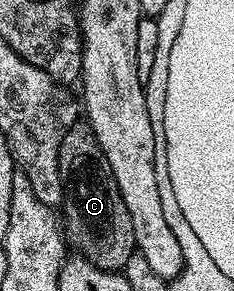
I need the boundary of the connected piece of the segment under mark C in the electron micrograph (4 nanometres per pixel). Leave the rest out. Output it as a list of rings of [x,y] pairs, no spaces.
[[[77,120],[70,131],[62,135],[58,163],[65,192],[62,229],[67,244],[71,248],[73,245],[76,248],[73,250],[94,263],[94,267],[111,273],[123,271],[136,253],[134,223],[130,223],[130,211],[126,211],[126,203],[122,203],[114,171],[110,171],[110,163],[106,163],[106,155],[87,120]]]

